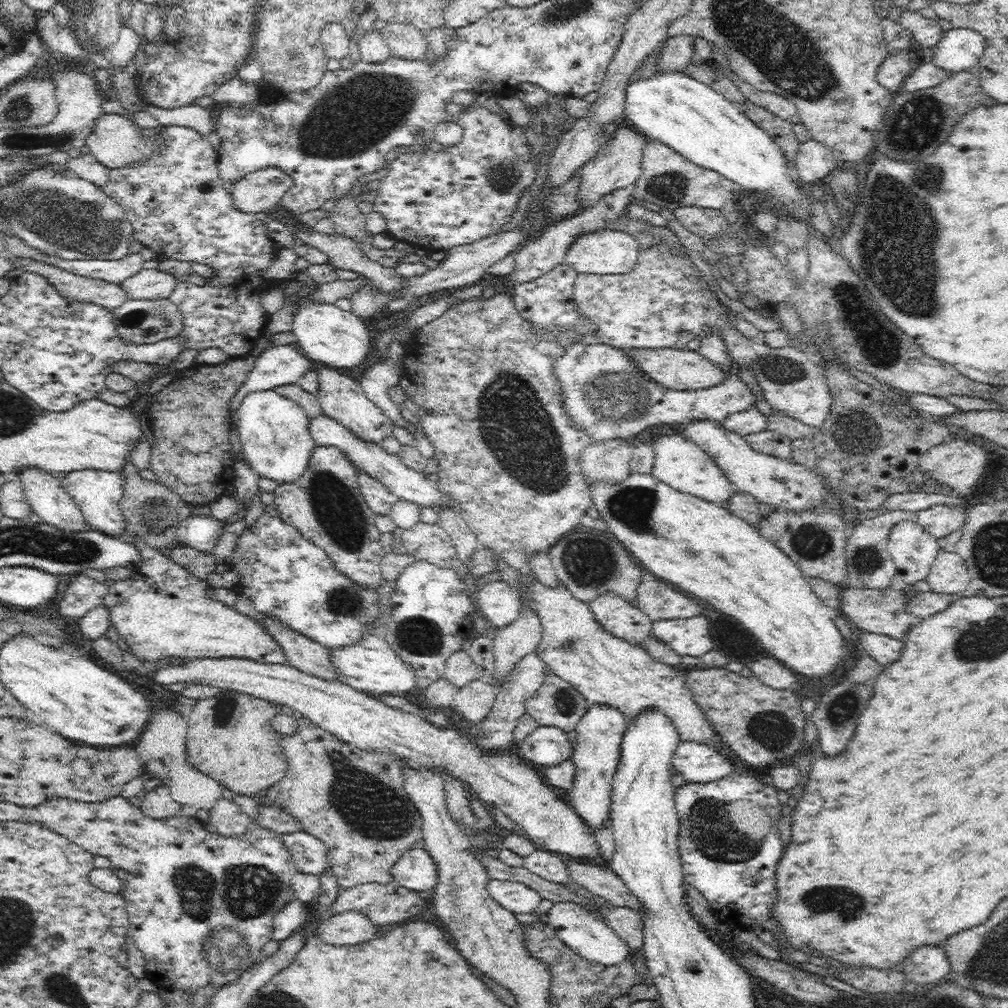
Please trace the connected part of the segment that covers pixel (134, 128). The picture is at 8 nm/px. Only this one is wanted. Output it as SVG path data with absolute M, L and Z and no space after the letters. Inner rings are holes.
M104 113L101 117L97 118L92 132L88 135L85 145L90 149L90 154L102 165L108 169L124 168L124 166L132 166L132 163L144 160L145 158L151 157L152 153L157 153L163 147L163 132L161 128L164 126L160 125L160 130L156 130L150 138L146 138L141 132L137 124L132 122L128 116L120 114L106 114Z

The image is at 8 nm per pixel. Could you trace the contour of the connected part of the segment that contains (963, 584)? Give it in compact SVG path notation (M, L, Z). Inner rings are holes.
M940 548L925 580L931 591L959 596L968 588L970 573L965 560L955 550Z

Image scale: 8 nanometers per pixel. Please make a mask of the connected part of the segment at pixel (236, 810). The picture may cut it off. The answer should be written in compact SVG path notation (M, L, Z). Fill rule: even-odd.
M224 797L210 808L207 819L224 836L242 836L251 820L238 804Z

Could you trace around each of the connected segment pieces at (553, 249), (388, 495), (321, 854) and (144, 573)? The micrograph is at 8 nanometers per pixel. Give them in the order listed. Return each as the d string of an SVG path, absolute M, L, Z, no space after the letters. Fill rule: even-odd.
M620 188L614 190L611 194L604 196L595 206L579 212L576 216L569 216L559 221L554 221L545 226L540 238L530 239L526 244L518 250L515 257L515 269L508 276L500 276L497 278L496 285L492 285L495 291L505 291L514 287L516 284L530 282L546 272L550 272L552 268L556 268L558 264L565 263L565 256L573 243L583 235L588 235L605 228L605 224L612 222L625 214L627 207L634 202L633 188Z
M358 471L357 475L362 496L371 511L375 515L380 513L384 515L390 514L394 503L398 502L399 497L386 488L378 479L368 475L368 473Z
M302 830L283 834L284 846L295 860L297 870L320 876L330 870L326 857L326 844Z
M137 536L131 539L139 550L140 560L133 567L133 575L126 581L115 581L104 596L102 605L110 613L110 624L116 626L120 636L128 642L134 656L141 661L156 662L165 658L246 658L264 664L284 664L287 657L276 639L246 614L242 614L234 606L226 605L206 596L210 587L206 580L192 575L184 567L176 564L172 557L160 553L158 549L148 546Z

